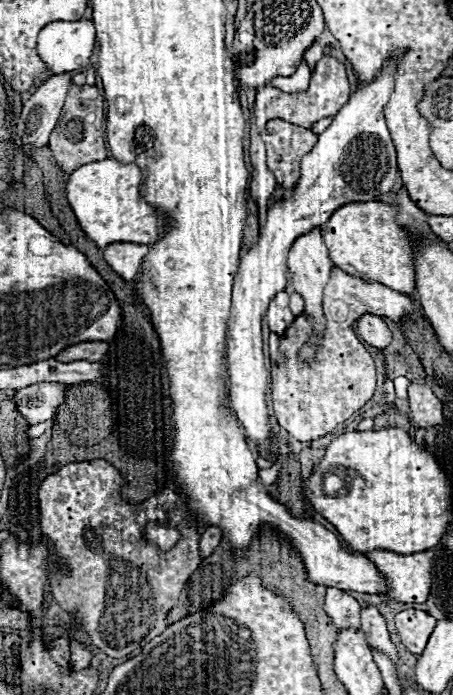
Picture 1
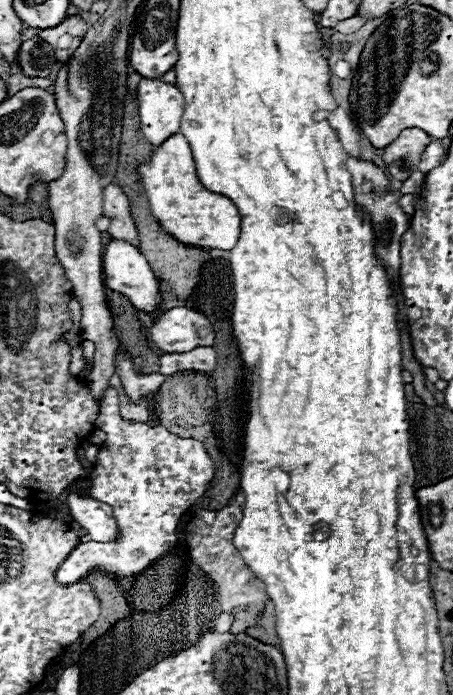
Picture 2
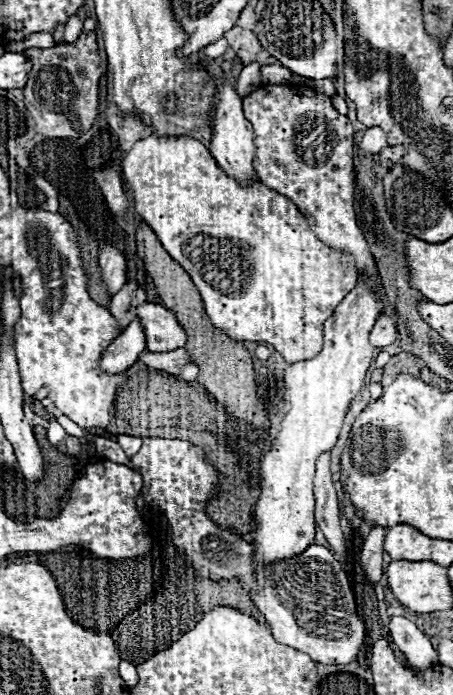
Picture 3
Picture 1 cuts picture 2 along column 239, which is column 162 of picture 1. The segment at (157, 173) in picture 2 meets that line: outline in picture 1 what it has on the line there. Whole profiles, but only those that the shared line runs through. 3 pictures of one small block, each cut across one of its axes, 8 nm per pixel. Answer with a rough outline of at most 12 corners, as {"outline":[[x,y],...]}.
{"outline":[[114,158],[72,172],[86,236],[156,244],[168,218],[140,196],[142,172]]}

